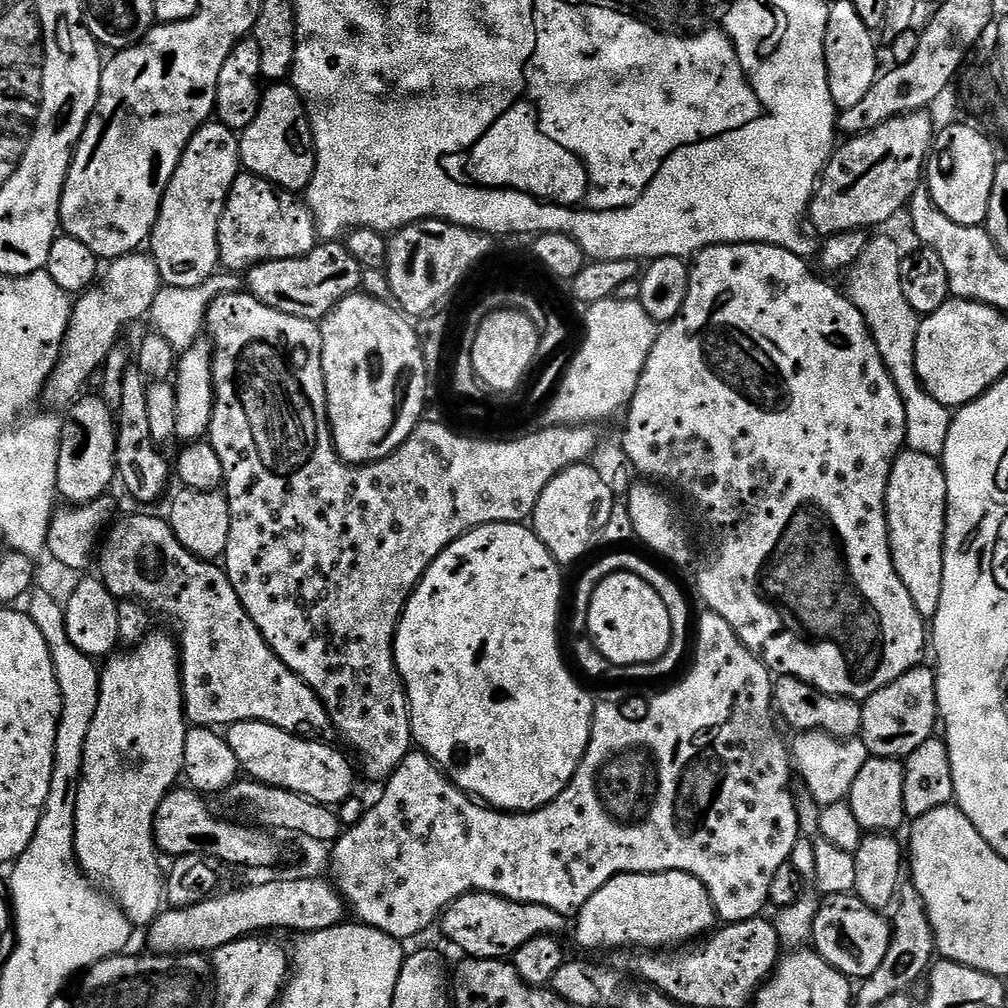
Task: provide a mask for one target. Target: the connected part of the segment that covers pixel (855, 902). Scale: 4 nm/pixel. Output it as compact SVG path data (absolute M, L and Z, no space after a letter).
M854 894L829 896L819 901L812 927L811 943L815 951L834 970L853 981L862 982L874 970L878 970L882 958L886 958L886 950L890 950L892 926L884 920L879 911L866 902L862 902Z

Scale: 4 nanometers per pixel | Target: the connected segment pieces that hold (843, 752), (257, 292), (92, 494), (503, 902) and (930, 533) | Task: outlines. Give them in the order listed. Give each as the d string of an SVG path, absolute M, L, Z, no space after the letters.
M822 731L797 733L790 746L790 754L797 775L808 790L807 795L816 801L819 807L839 804L848 797L854 779L862 766L870 758L870 753L863 739L852 738L847 742L839 737L830 736Z
M325 241L298 259L257 264L246 274L246 288L253 297L272 309L318 322L331 313L338 302L361 289L362 276L363 268L349 254L347 245L339 241Z
M98 394L87 396L69 407L61 425L56 490L63 501L74 506L105 495L116 478L115 413Z
M468 892L459 896L444 911L442 925L452 935L452 940L464 951L465 957L474 960L498 960L512 958L520 947L539 936L560 934L566 918L546 906L519 904L507 900L505 896L495 896L489 892Z
M901 451L892 463L886 514L894 570L898 570L898 578L902 578L902 586L906 586L918 614L931 618L936 615L942 598L944 535L948 525L948 487L943 463L935 456Z

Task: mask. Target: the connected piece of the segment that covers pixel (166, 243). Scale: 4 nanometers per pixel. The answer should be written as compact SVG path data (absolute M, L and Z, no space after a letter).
M209 122L203 124L195 134L190 138L190 142L186 146L186 150L182 154L182 158L178 162L178 166L174 170L174 174L170 178L170 182L166 186L164 191L164 197L160 203L160 209L158 210L158 222L154 226L150 237L150 255L153 262L158 266L158 274L160 275L160 283L164 286L198 286L202 282L213 279L217 275L216 268L221 267L220 255L218 254L218 222L222 218L222 210L226 206L228 201L228 195L230 190L234 186L237 176L242 171L242 165L240 162L240 138L239 135L233 129L227 128L225 124L219 122Z

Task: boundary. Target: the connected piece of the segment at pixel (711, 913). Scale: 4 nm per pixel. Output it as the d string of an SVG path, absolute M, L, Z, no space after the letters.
M623 872L621 876L616 876L610 882L606 882L606 886L602 886L602 890L598 890L598 894L594 894L594 898L590 898L590 902L586 902L586 906L582 906L580 911L575 913L574 921L575 920L576 940L584 948L636 948L632 950L664 950L669 946L684 946L689 942L699 941L705 934L713 931L718 917L716 915L716 908L712 904L710 894L706 890L706 886L701 880L694 878L690 874L686 874L685 872Z

